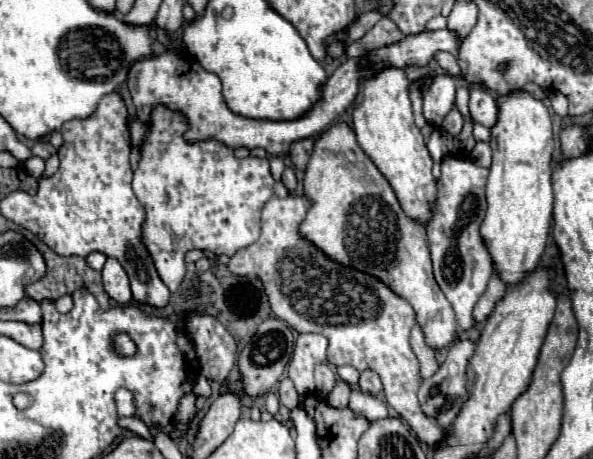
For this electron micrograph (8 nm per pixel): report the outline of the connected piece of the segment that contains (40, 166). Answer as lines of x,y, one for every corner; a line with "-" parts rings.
30,157
30,159
24,163
26,171
28,171
32,177
36,177
36,179
44,173
44,165
46,165
46,161
40,159
40,157

